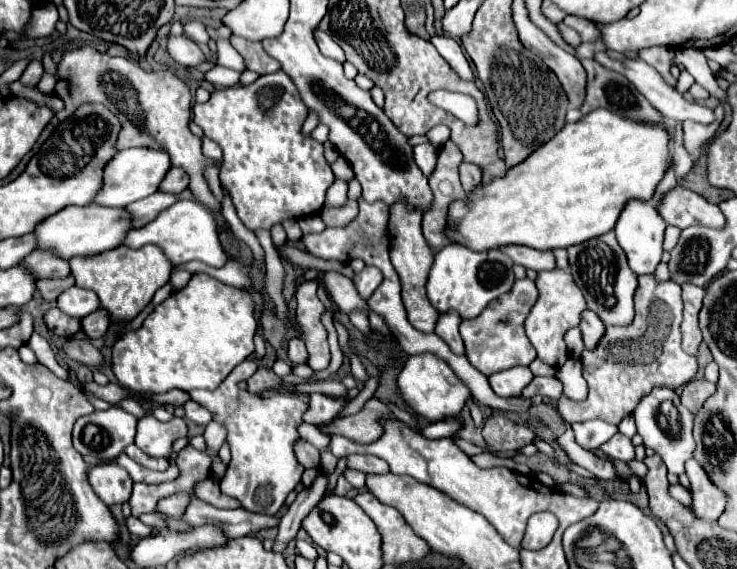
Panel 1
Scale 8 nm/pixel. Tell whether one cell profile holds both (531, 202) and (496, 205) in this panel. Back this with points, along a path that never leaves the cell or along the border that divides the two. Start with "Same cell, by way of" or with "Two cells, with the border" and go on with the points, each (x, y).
Same cell, by way of (513, 202)

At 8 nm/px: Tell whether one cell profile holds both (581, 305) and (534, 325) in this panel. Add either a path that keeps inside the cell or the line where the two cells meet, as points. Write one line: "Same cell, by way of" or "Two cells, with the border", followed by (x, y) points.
Same cell, by way of (532, 322)

